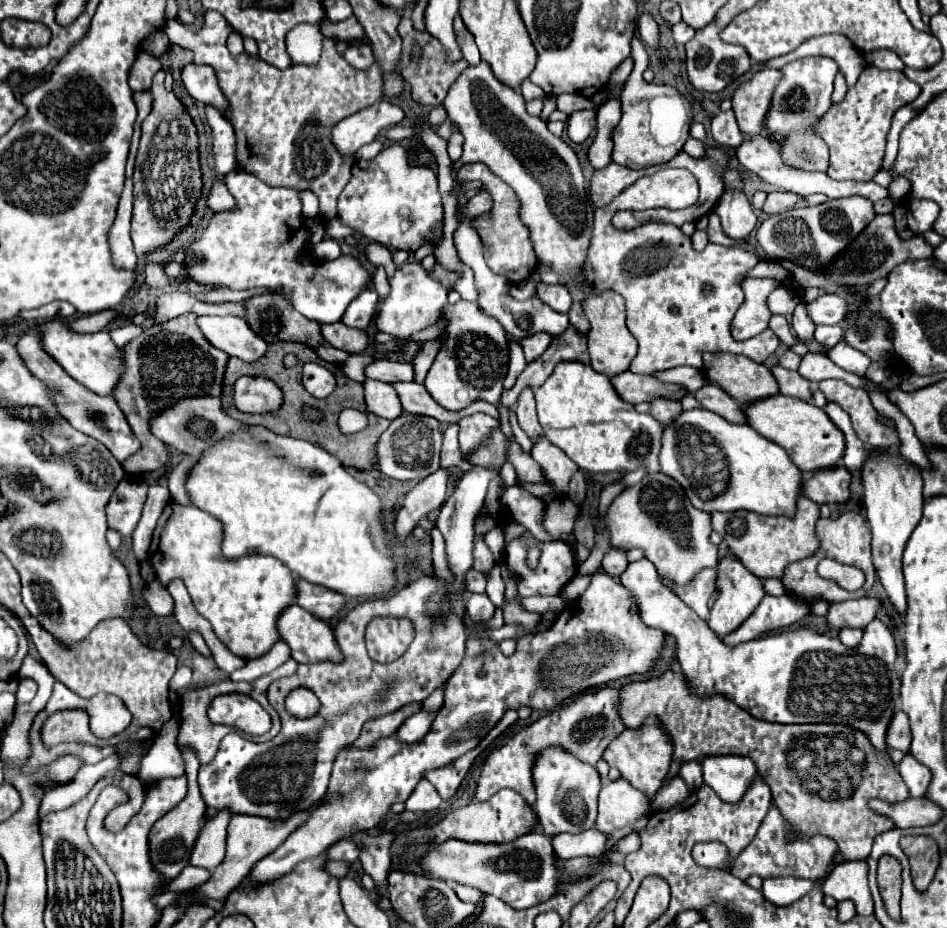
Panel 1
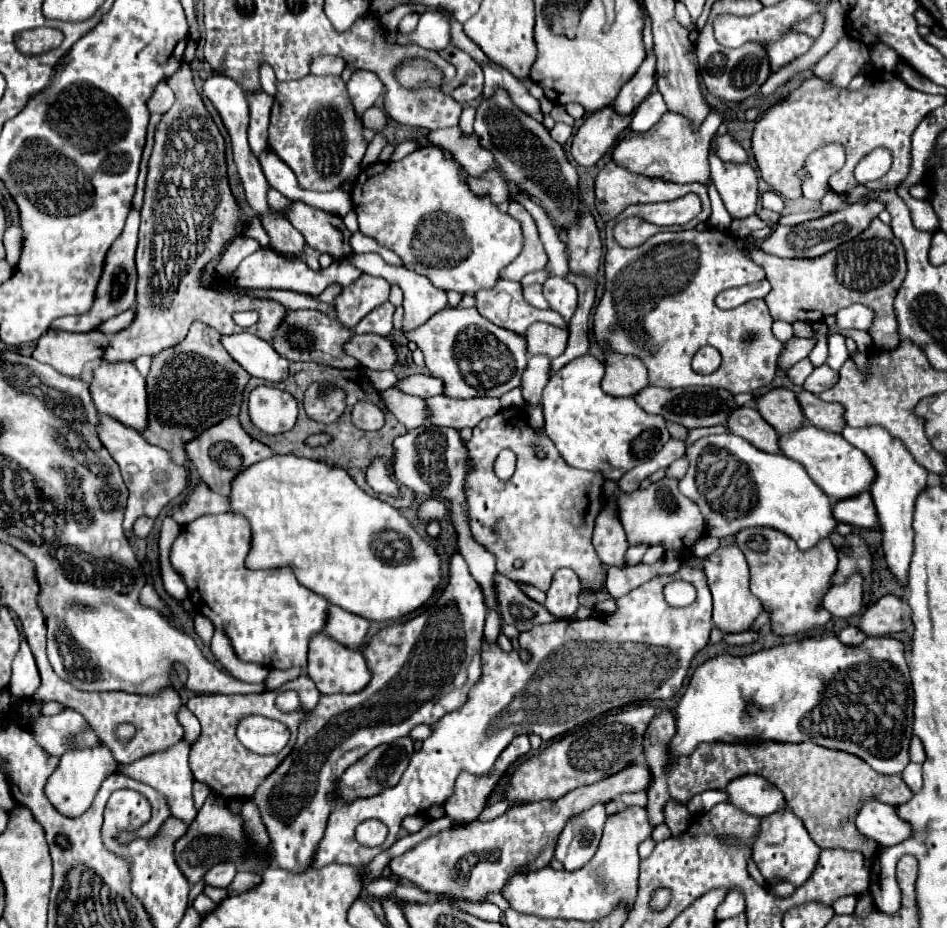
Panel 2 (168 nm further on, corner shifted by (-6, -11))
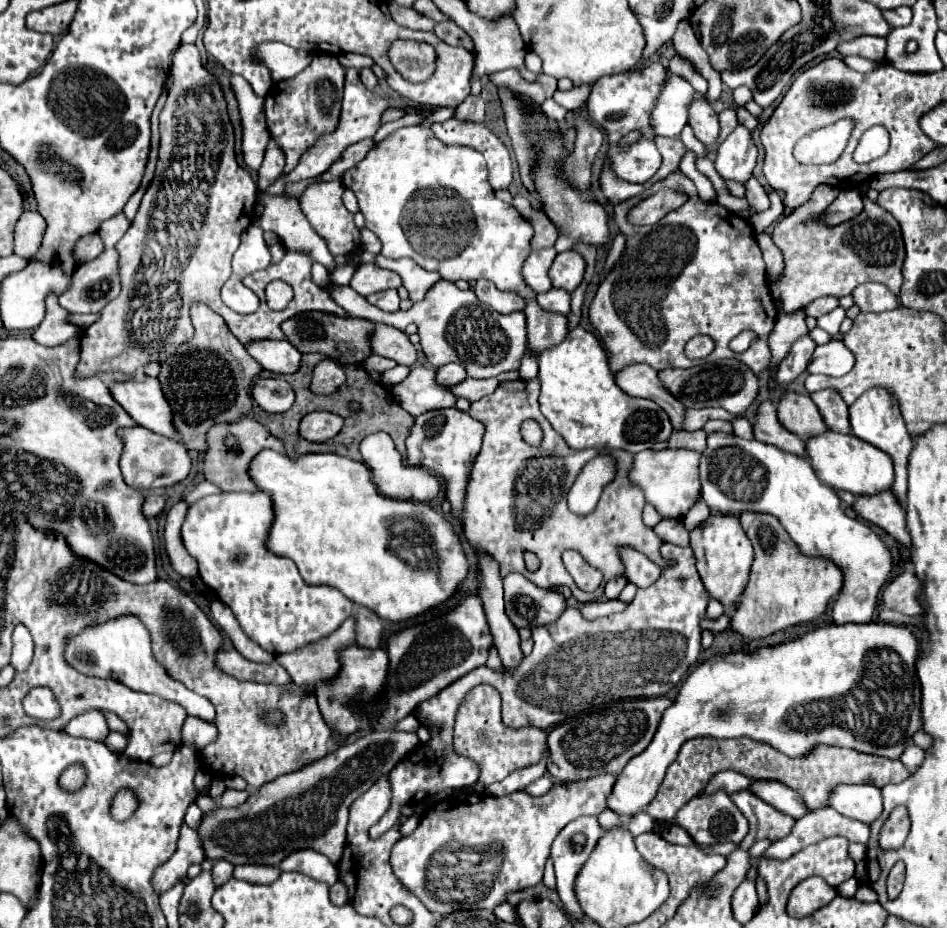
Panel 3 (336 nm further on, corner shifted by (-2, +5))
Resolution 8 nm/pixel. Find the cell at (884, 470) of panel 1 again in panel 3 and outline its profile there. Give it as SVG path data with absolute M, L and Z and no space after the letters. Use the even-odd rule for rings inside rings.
M871 388L867 390L853 406L849 406L849 422L851 422L851 432L869 444L877 446L885 454L891 456L895 464L895 480L891 484L891 492L895 498L903 504L907 496L907 464L909 464L909 454L913 450L913 440L905 428L905 420L895 404L895 398L887 394L883 388Z

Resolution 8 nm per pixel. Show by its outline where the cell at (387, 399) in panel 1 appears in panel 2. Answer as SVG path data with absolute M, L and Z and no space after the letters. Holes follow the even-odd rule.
M391 388L391 390L381 392L381 398L383 398L385 406L395 414L395 418L401 424L405 424L409 430L419 428L425 422L429 422L427 402L419 396L411 396L411 394L397 390L397 388Z

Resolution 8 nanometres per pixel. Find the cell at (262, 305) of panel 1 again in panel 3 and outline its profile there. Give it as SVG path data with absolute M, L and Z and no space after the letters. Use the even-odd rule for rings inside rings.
M301 312L291 320L285 320L281 324L281 330L285 332L287 340L299 348L299 352L321 352L329 356L331 360L339 364L361 364L369 354L369 334L375 328L373 322L367 322L363 318L343 318L343 316L331 316L327 312Z

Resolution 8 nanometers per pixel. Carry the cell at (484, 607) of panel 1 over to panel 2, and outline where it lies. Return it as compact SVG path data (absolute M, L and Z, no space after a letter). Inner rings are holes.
M683 566L675 574L669 576L655 576L653 580L641 584L631 594L617 600L617 612L609 616L599 616L591 620L557 620L553 624L535 626L529 632L521 632L521 648L531 652L531 662L523 664L515 650L509 654L501 652L497 644L487 646L483 644L483 674L475 682L475 686L469 692L467 702L457 708L455 712L449 712L447 716L439 718L431 726L431 736L423 742L421 752L415 752L411 756L411 762L401 776L399 784L395 788L383 790L379 796L357 800L355 804L343 804L341 800L335 804L335 810L329 816L325 836L319 844L319 852L315 854L315 868L323 868L327 864L347 864L355 866L359 874L365 874L367 864L379 854L391 848L397 840L397 832L401 830L401 822L405 816L411 814L425 814L427 808L435 804L445 804L453 792L455 792L455 778L461 770L469 770L473 774L485 774L493 768L499 754L509 746L509 742L519 734L539 734L543 742L549 742L557 736L567 734L575 726L605 714L615 708L639 704L643 700L669 700L673 698L679 688L683 686L683 680L687 676L687 670L695 658L695 654L705 648L709 642L711 632L711 592L705 582L705 574L701 568ZM673 580L687 580L697 588L697 600L687 608L673 608L663 600L663 586ZM377 818L389 828L387 840L377 848L365 848L359 846L355 840L355 828L361 820Z

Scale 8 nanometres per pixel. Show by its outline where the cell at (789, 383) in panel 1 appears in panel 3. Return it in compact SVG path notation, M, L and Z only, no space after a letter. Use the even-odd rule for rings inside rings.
M819 390L809 394L811 400L817 404L825 424L829 430L835 432L851 432L849 428L849 416L847 416L847 404L835 390Z

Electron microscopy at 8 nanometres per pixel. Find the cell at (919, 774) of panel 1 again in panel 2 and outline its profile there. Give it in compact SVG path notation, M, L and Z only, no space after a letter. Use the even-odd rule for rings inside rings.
M911 762L911 764L903 770L901 778L903 778L905 784L911 788L911 792L919 792L919 788L923 786L923 780L921 780L921 764L913 764L913 762Z

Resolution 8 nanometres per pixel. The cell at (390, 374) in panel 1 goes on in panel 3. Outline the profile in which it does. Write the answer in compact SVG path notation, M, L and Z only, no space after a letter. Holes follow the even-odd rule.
M445 364L443 368L439 368L435 372L435 380L439 380L439 384L443 384L443 386L453 386L465 378L467 378L467 374L461 364Z

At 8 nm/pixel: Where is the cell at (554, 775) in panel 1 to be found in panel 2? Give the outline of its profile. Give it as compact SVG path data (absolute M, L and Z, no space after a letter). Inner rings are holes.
M597 804L595 808L575 816L575 820L571 820L571 824L567 824L567 828L561 832L555 848L555 858L567 872L583 868L595 856L605 820L605 806Z

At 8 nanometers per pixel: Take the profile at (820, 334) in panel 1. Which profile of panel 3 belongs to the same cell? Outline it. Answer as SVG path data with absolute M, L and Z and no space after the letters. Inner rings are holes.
M835 308L835 310L831 310L829 314L821 316L821 318L817 320L817 326L819 326L819 328L823 328L827 334L837 336L837 334L839 334L839 326L841 326L843 318L845 318L845 310L843 310L843 308Z

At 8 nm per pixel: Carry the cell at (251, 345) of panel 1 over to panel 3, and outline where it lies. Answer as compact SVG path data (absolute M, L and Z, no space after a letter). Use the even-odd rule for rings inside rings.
M255 340L245 344L245 350L257 364L275 374L293 374L301 362L299 350L287 340Z

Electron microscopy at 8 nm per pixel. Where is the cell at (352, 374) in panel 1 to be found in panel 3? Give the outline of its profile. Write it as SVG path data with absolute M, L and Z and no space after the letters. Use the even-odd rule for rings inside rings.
M395 366L395 368L391 368L391 370L385 370L383 372L383 378L385 378L385 384L397 384L397 382L401 382L407 374L409 374L409 366Z

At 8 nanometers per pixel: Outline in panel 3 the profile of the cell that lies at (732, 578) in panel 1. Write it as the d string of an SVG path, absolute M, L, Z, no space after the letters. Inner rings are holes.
M711 514L701 528L691 532L691 548L701 548L703 554L697 556L697 572L711 594L713 600L719 600L725 608L737 608L743 588L749 580L749 570L753 564L753 546L749 538L745 536L739 518L737 516L725 516L725 514Z

